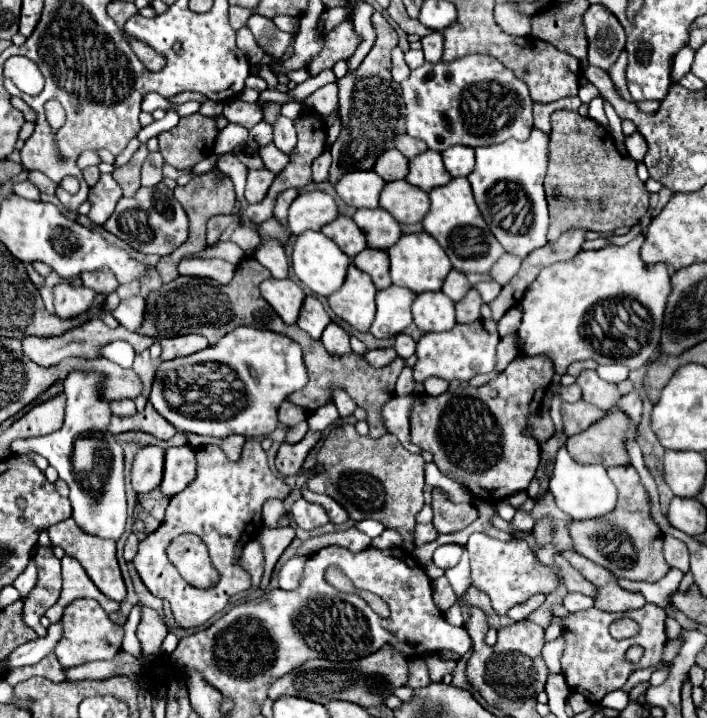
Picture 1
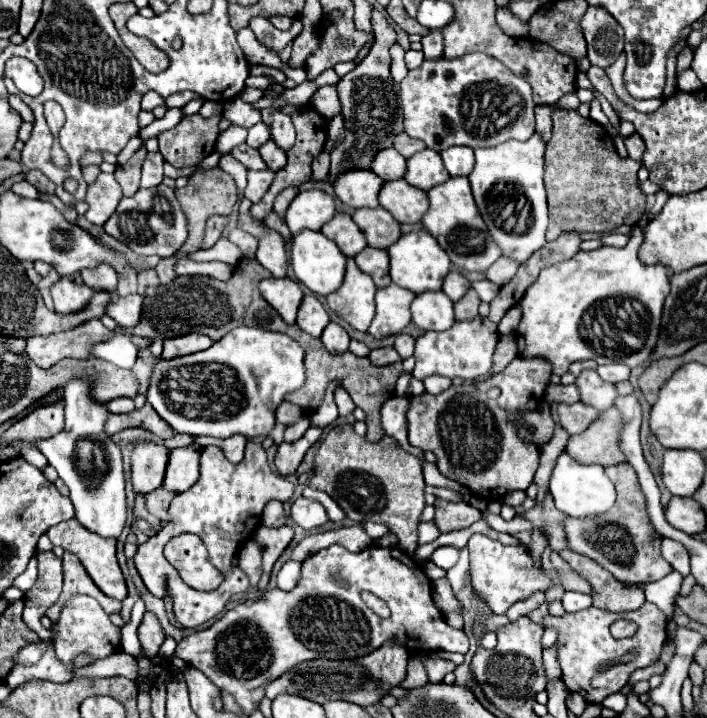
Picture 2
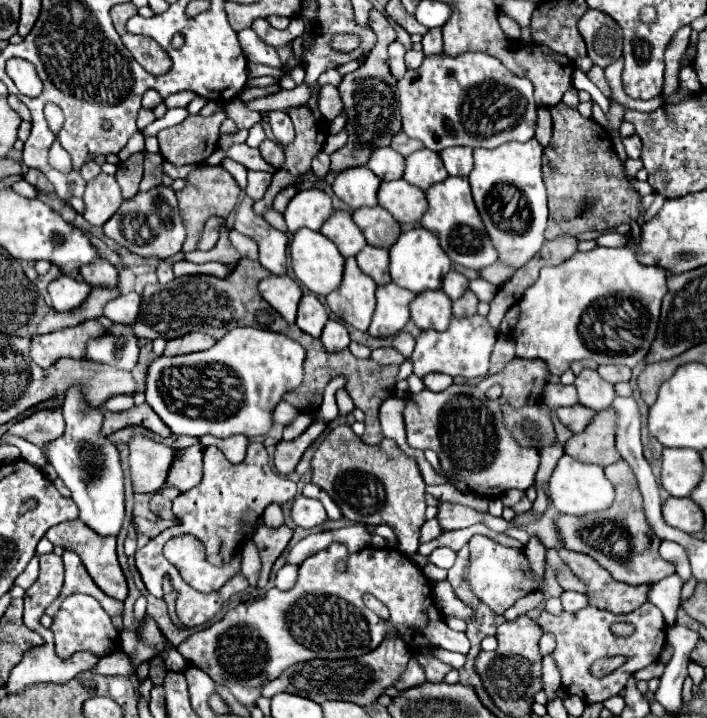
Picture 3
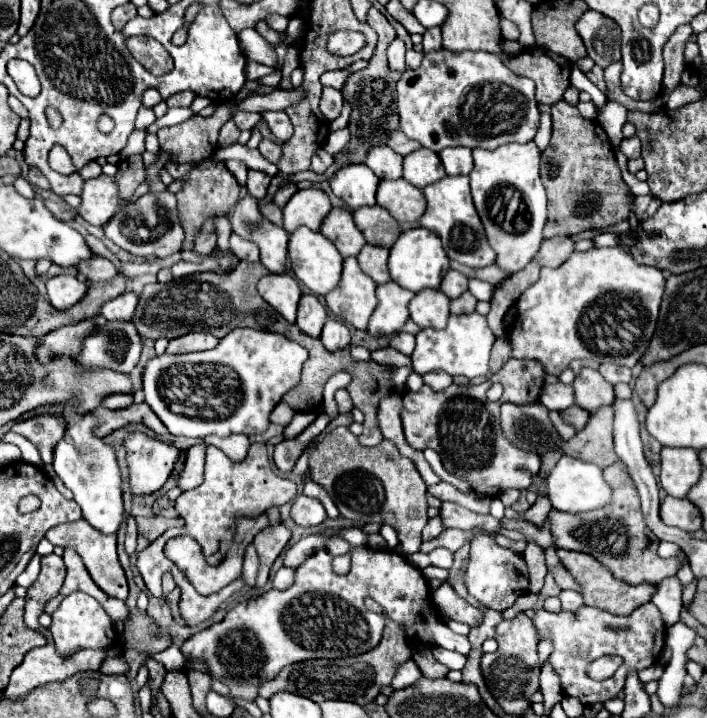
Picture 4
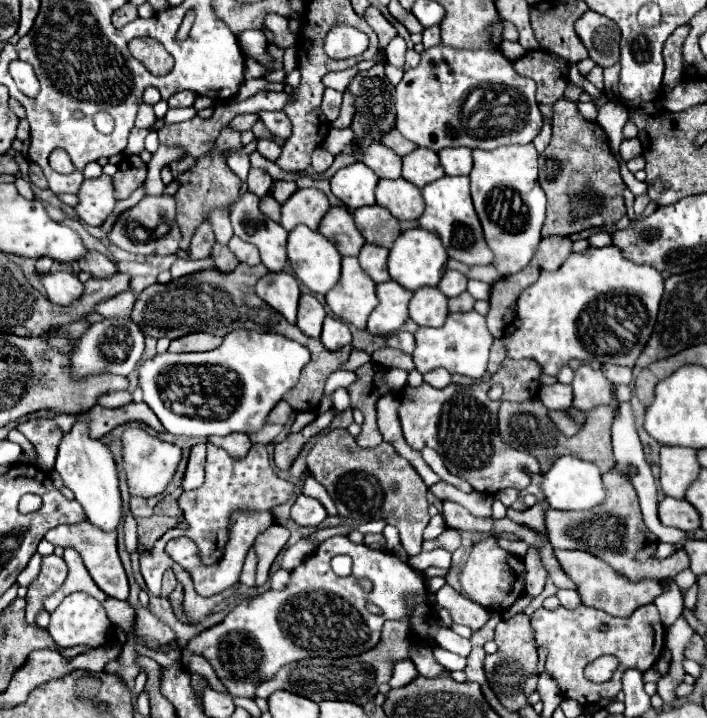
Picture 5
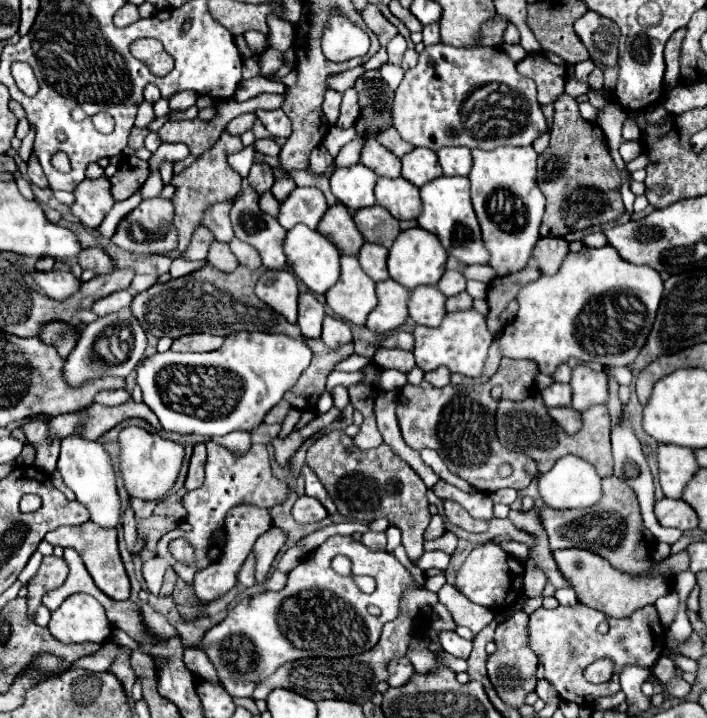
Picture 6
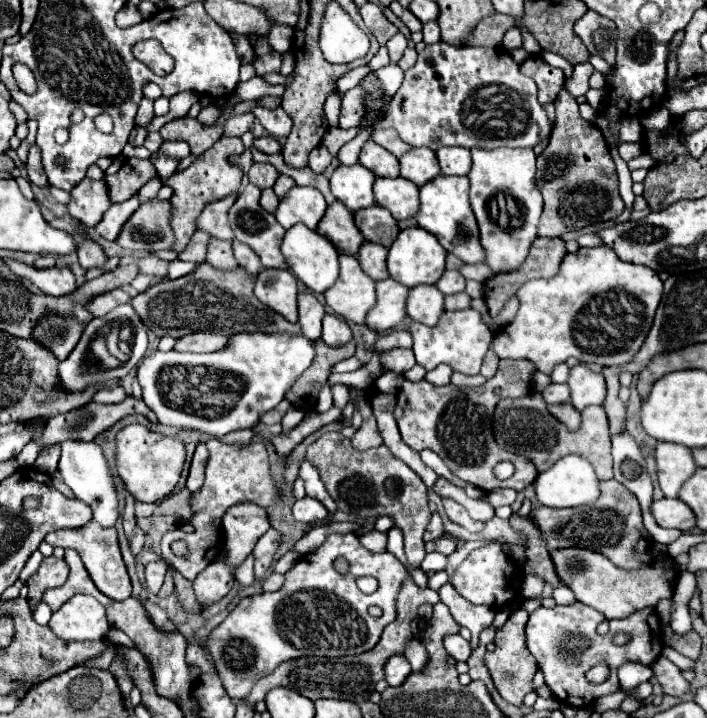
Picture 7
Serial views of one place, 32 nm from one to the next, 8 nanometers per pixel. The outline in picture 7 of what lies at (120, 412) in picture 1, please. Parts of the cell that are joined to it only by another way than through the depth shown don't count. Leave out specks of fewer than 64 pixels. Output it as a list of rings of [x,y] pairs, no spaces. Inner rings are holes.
[[[122,386],[120,388],[104,388],[94,394],[94,402],[100,402],[100,404],[118,404],[124,398],[128,398],[128,394],[124,392]]]

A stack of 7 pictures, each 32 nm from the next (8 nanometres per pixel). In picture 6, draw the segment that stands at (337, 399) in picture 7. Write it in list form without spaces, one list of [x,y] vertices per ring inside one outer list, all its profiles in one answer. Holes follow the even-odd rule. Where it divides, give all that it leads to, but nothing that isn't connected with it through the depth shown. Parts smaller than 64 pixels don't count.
[[[336,386],[336,388],[332,390],[332,398],[334,398],[334,406],[336,406],[338,410],[344,410],[344,408],[350,404],[348,390],[342,388],[342,386]]]

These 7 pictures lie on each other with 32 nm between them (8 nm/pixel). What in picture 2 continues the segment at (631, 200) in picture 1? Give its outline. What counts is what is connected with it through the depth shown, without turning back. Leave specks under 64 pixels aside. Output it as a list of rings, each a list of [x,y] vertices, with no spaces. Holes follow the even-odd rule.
[[[556,110],[552,112],[552,138],[546,146],[546,194],[550,208],[550,226],[546,232],[548,240],[556,240],[564,232],[612,232],[618,226],[634,226],[646,214],[646,194],[640,190],[640,180],[636,176],[640,162],[632,158],[620,158],[612,136],[590,118],[582,118],[576,110]]]

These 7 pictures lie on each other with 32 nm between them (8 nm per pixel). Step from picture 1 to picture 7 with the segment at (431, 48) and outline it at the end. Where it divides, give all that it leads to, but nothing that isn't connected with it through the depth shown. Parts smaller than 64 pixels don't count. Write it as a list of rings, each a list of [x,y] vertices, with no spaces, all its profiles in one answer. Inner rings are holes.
[[[436,22],[424,24],[422,32],[424,32],[424,44],[436,44],[436,42],[440,42],[440,30],[438,30]]]

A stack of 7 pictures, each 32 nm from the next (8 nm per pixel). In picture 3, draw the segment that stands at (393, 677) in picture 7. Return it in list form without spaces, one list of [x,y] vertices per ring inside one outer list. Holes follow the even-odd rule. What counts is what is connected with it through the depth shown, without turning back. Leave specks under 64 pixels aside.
[[[410,658],[410,662],[404,670],[404,676],[400,676],[400,682],[396,682],[396,688],[398,690],[408,690],[408,688],[420,686],[424,682],[426,682],[426,674],[424,674],[422,666],[416,662],[416,658]]]

